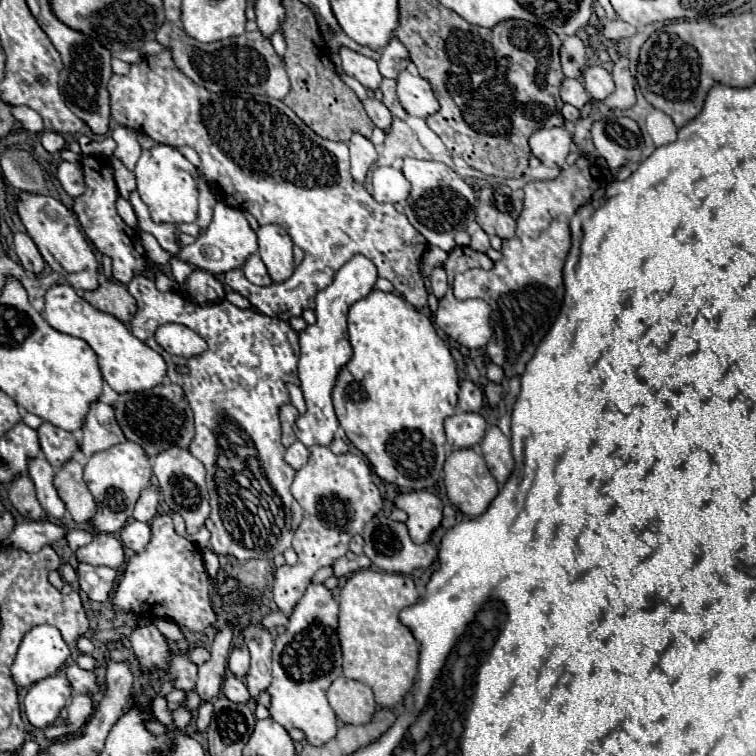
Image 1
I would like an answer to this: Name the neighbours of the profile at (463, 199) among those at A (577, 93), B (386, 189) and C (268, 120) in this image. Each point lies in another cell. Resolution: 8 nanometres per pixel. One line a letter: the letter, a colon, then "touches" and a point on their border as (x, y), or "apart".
A: apart
B: touches (409, 187)
C: touches (416, 228)

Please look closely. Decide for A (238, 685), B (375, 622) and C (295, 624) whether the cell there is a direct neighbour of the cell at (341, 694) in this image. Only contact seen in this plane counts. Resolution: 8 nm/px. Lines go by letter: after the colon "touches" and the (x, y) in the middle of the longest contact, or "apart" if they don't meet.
A: apart
B: touches (366, 685)
C: touches (328, 700)

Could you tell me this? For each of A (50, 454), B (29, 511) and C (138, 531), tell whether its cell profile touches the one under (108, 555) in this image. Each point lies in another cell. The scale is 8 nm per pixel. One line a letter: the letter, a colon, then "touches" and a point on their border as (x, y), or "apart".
A: apart
B: apart
C: touches (120, 541)

